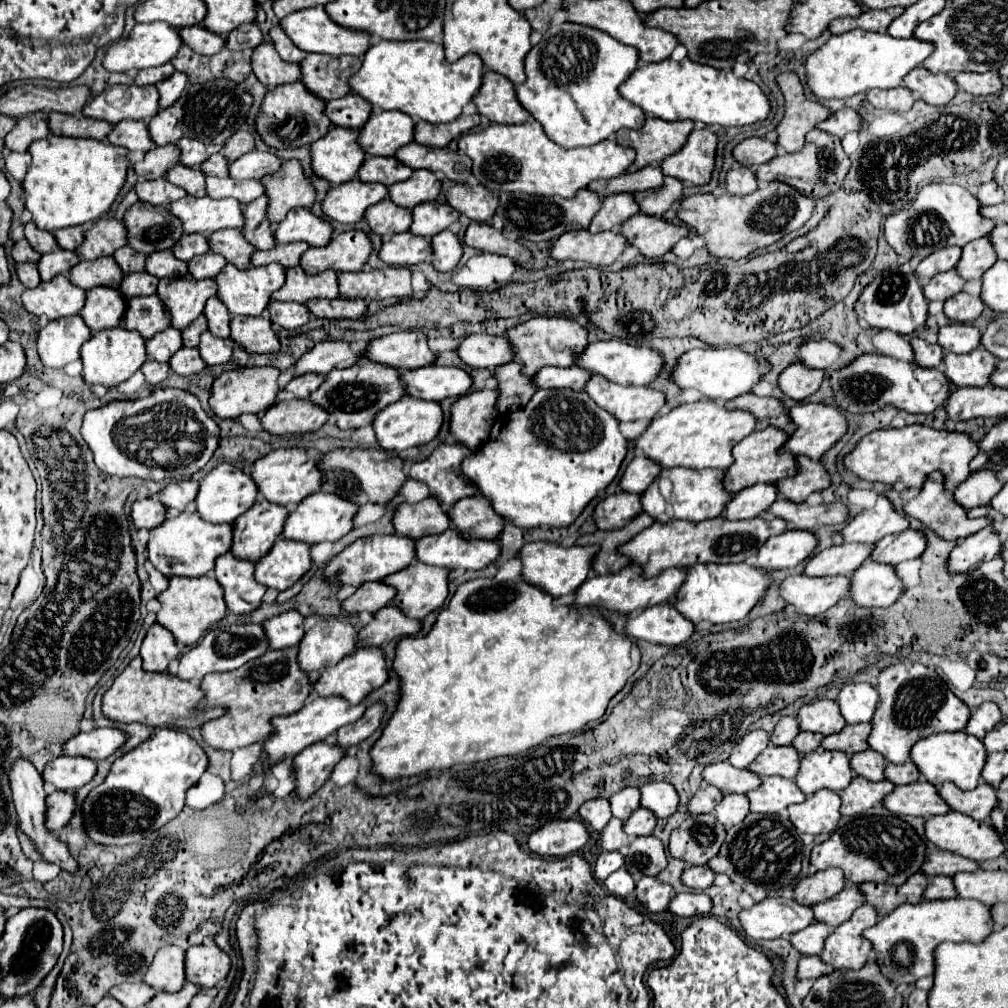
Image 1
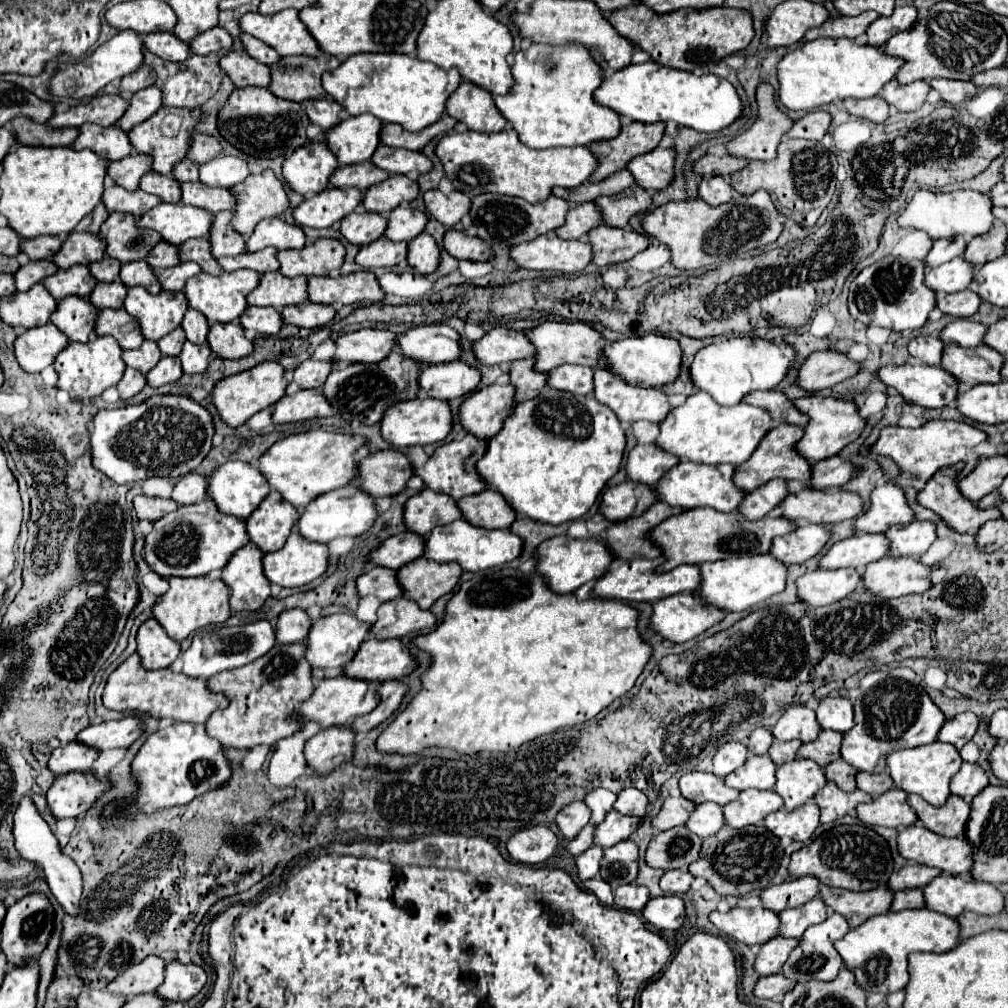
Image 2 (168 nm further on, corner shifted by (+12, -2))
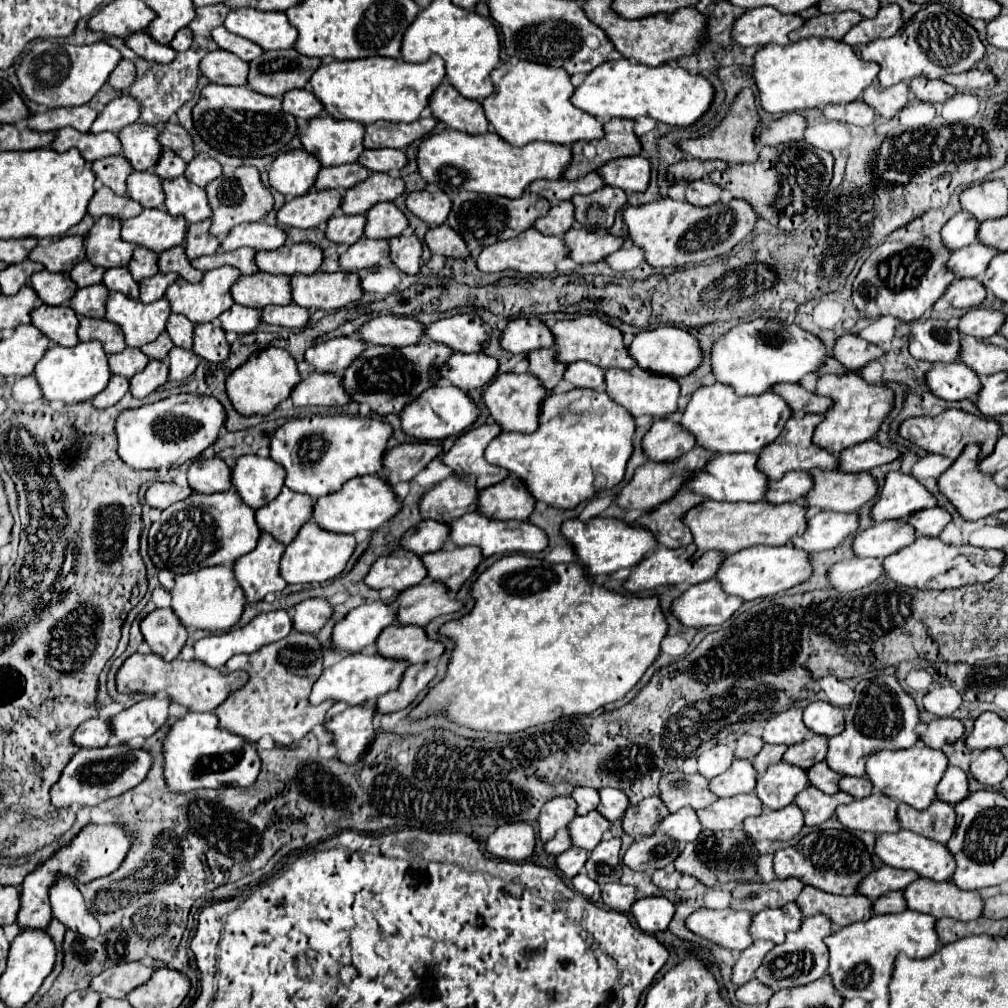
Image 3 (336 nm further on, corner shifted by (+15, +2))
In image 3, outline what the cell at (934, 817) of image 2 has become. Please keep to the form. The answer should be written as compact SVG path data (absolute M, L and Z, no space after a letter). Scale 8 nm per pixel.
M934 800L926 810L912 810L910 806L898 806L898 822L904 830L946 844L956 826L954 808L946 802Z

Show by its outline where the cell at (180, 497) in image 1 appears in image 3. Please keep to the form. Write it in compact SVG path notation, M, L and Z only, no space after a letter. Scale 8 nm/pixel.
M218 456L208 460L198 458L188 468L188 484L192 486L194 492L202 492L202 494L224 492L232 488L230 474L232 474L230 466Z

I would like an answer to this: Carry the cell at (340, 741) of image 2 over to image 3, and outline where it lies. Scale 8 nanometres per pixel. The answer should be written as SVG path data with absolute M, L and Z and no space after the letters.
M350 706L326 722L326 728L334 734L334 744L342 762L354 764L368 752L378 734L374 728L374 718L374 706Z

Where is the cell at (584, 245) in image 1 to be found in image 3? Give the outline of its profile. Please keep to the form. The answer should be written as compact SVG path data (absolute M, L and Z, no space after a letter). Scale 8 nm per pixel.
M524 230L516 238L502 240L490 246L484 246L480 256L476 258L476 266L480 272L502 272L502 270L516 270L522 274L552 274L556 270L556 264L568 256L568 250L564 250L562 238L556 236L544 236L538 230Z

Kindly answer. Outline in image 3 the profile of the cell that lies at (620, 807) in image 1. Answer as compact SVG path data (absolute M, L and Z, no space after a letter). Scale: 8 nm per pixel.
M574 788L572 790L572 798L576 800L576 814L578 816L584 816L588 814L590 810L596 808L596 802L600 802L600 796L598 796L598 790L594 788Z

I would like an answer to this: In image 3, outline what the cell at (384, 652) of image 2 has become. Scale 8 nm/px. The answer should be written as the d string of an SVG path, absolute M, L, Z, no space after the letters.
M392 624L378 636L376 652L388 658L404 658L414 664L438 660L444 652L444 644L430 640L422 626Z

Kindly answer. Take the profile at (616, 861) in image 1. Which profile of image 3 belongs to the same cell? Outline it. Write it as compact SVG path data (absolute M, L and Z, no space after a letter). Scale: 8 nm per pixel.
M568 848L566 852L562 852L562 854L556 856L556 866L558 866L558 870L564 876L574 878L584 868L586 858L588 858L588 854L584 850L572 850L572 848Z

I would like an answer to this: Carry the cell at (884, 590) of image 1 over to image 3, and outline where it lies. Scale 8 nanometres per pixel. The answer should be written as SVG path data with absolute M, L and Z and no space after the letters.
M918 536L914 544L902 548L900 552L884 558L884 570L888 578L904 586L920 590L950 590L968 584L984 584L996 578L1004 566L1004 550L994 548L976 548L970 544L952 546L934 536Z

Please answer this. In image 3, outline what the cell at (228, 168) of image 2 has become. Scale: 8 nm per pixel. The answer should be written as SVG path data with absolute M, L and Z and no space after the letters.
M194 158L192 162L188 162L184 172L184 176L200 188L204 188L208 182L218 178L220 174L222 174L222 166L212 158Z

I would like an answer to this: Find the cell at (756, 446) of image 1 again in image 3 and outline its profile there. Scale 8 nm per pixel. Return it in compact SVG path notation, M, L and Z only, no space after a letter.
M806 414L802 418L792 416L782 434L776 438L776 442L772 442L770 446L766 446L760 452L760 460L758 460L758 468L770 478L770 480L780 480L786 472L790 470L812 470L812 468L822 468L822 470L838 470L838 456L820 448L818 444L812 442L812 434L816 430L816 426L824 420L824 414Z

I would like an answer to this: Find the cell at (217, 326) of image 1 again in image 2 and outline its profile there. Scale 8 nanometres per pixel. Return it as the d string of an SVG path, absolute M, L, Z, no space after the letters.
M189 308L187 314L185 314L185 318L183 318L183 322L181 322L181 326L183 326L185 334L187 334L187 340L197 342L197 344L205 344L207 342L209 320L201 312Z

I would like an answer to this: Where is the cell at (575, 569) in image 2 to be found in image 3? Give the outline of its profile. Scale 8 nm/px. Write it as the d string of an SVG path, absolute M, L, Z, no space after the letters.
M578 518L566 520L562 524L562 534L570 540L570 544L576 548L576 556L584 564L588 576L600 576L600 574L612 574L620 568L634 568L650 550L658 546L654 534L644 526L634 526L618 518L590 518L588 522L580 522Z

